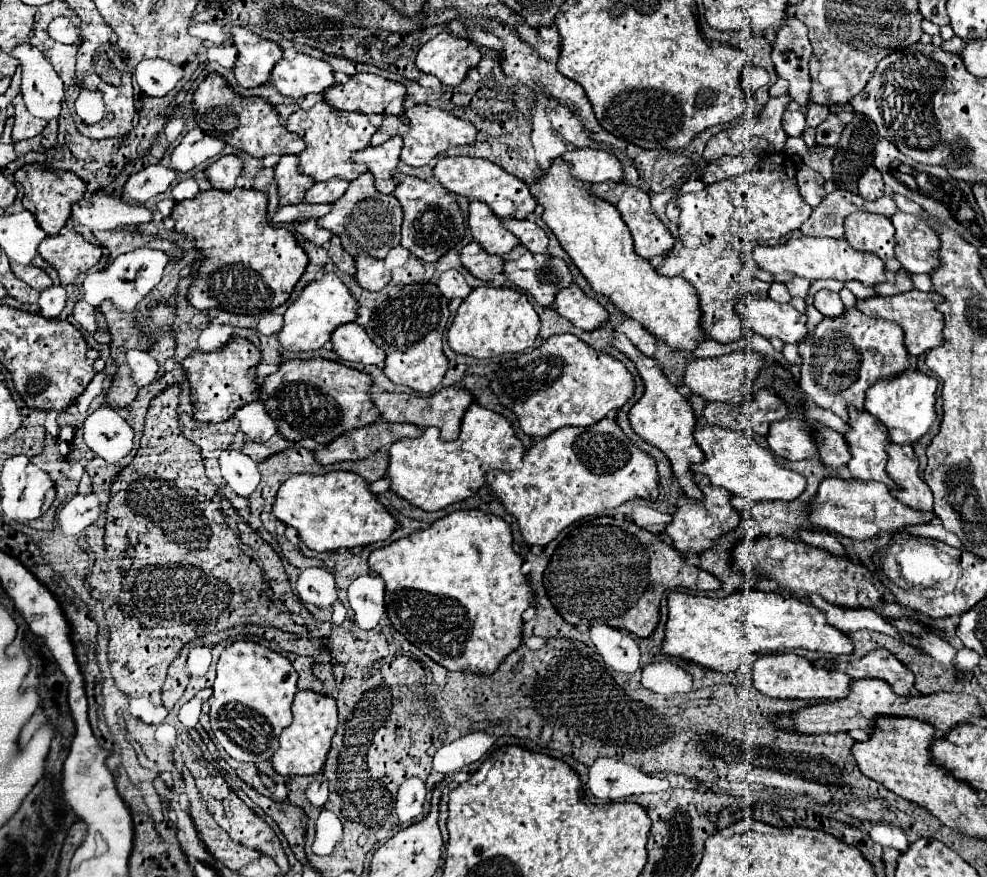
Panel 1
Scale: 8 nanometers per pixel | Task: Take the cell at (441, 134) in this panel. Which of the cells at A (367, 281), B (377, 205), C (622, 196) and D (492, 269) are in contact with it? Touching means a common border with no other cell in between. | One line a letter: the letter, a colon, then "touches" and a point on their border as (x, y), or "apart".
A: apart
B: apart
C: apart
D: apart

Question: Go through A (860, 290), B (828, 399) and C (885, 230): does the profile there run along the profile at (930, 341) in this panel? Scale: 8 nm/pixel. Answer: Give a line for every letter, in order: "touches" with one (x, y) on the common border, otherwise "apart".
A: touches (866, 297)
B: touches (888, 320)
C: apart

